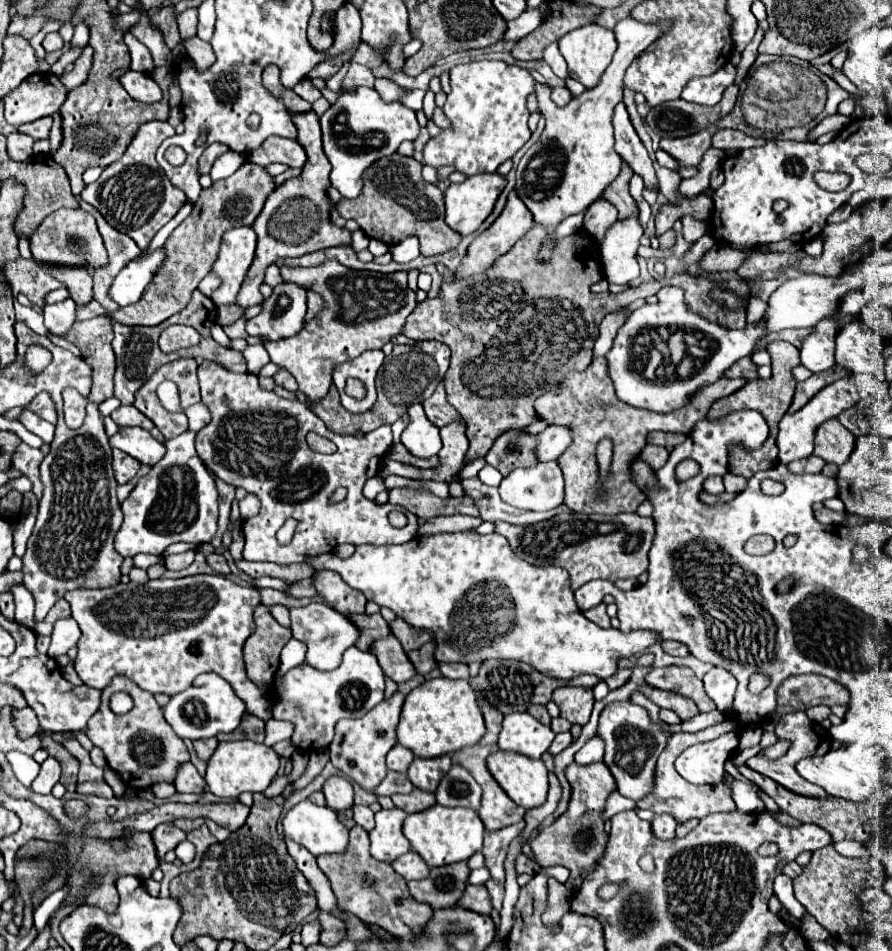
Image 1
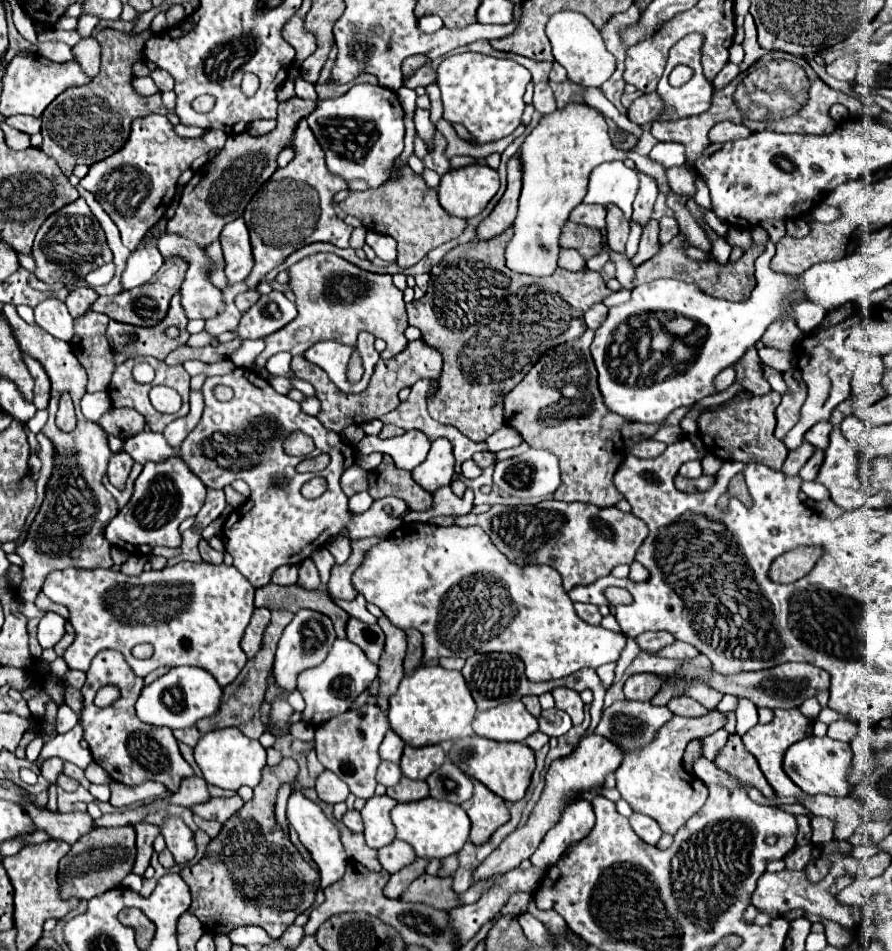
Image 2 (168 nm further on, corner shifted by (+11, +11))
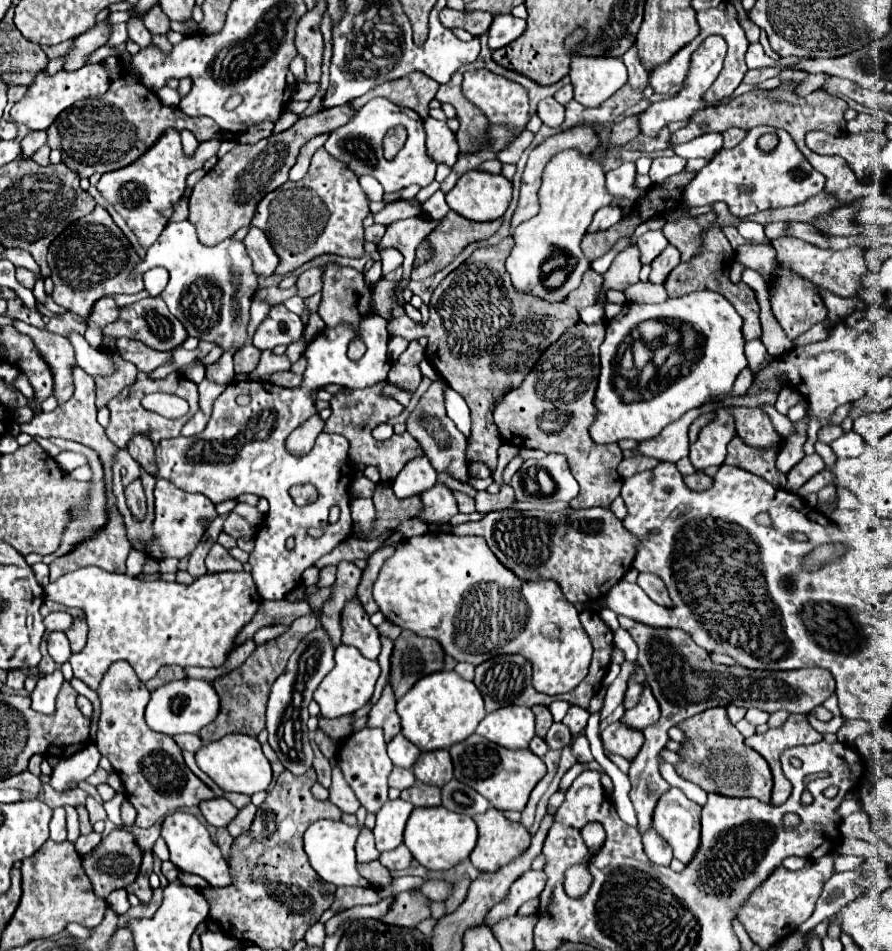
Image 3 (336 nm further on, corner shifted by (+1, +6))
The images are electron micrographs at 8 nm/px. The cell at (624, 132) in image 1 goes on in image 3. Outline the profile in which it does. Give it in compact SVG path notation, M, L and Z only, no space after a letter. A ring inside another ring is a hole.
M649 230L643 236L637 236L637 248L641 254L641 266L651 264L651 260L655 260L661 250L667 246L667 238L661 234L661 230Z

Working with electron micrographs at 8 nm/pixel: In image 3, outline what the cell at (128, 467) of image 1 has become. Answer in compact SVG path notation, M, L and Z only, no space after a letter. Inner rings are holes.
M135 480L133 484L129 484L125 488L125 496L127 496L127 506L131 510L131 514L137 518L137 520L143 520L145 518L145 494L143 494L143 486L141 486L141 480Z

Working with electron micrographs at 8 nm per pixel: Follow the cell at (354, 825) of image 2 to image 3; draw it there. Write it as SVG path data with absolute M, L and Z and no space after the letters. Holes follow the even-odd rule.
M363 828L359 834L359 840L357 840L357 862L367 864L367 862L373 862L377 858L379 858L379 850L375 848L373 832Z

